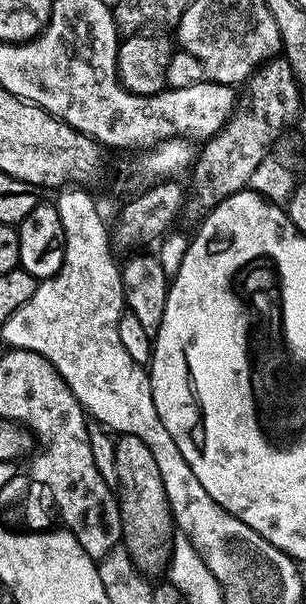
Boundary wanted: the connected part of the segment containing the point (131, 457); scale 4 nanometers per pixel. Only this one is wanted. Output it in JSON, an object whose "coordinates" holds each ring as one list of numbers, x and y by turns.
{"coordinates":[[120,434,114,443,115,449,115,496,119,515,121,516,121,544,125,545,126,551,130,553,134,567,138,574,146,578,154,579,166,572,169,568,169,560,173,557,173,542,175,540,175,522,173,512,167,499,167,491,163,487,163,479,159,479,159,466,147,448,147,443,135,435]]}

